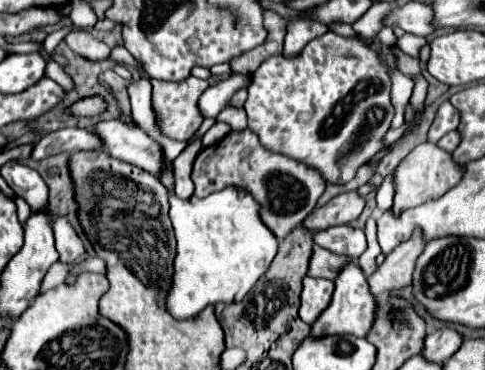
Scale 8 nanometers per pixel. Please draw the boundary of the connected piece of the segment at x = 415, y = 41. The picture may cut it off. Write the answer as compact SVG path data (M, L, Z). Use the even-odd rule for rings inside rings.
M405 33L397 40L398 47L406 54L419 58L419 49L427 43L424 37L415 36L410 33Z

